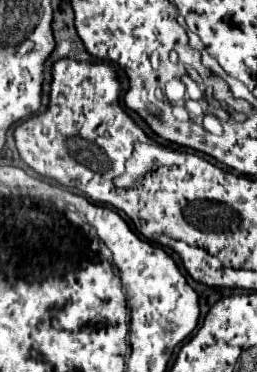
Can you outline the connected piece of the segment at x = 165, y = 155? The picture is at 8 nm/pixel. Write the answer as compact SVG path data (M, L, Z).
M134 145L134 151L132 156L126 162L126 170L123 175L116 177L112 183L116 188L134 188L137 185L137 181L140 177L144 176L152 170L152 168L160 166L180 166L186 161L186 154L177 150L169 150L169 148L163 145Z

